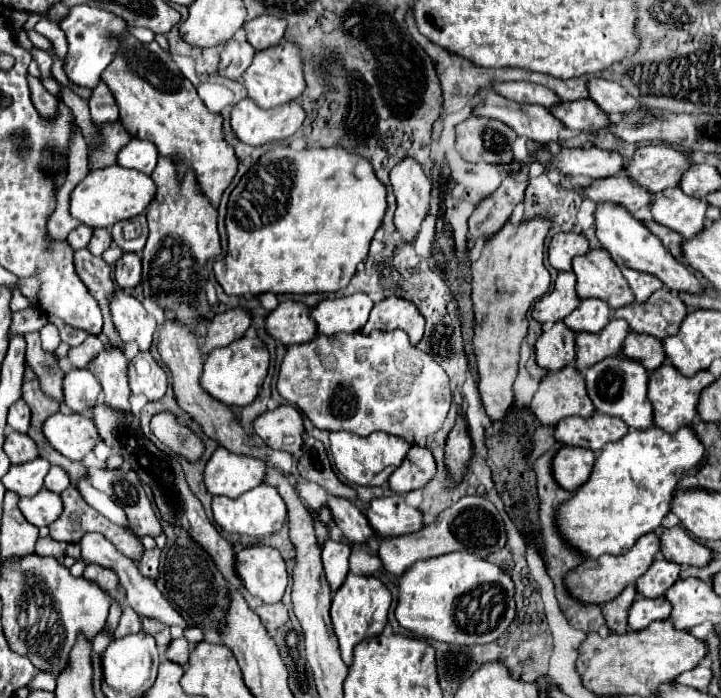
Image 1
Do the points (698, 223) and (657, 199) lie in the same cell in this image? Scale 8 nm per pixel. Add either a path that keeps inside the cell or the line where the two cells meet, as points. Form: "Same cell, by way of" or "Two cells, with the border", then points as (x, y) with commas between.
Same cell, by way of (690, 210)

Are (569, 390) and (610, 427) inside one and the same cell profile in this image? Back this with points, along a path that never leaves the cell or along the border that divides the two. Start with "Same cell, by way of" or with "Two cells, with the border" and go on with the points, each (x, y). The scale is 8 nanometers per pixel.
Two cells, with the border (553, 427), (564, 418), (589, 418), (594, 415), (595, 411)

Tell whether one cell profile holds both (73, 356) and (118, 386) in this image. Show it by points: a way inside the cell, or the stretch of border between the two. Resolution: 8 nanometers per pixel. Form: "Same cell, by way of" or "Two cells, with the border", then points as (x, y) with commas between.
Two cells, with the border (87, 368), (88, 364), (90, 363), (90, 360), (93, 360), (102, 350), (104, 350), (104, 341)

